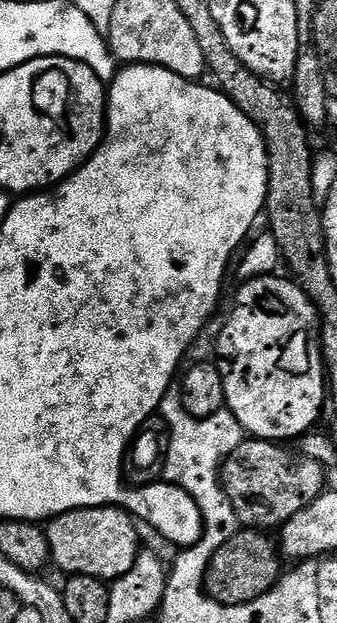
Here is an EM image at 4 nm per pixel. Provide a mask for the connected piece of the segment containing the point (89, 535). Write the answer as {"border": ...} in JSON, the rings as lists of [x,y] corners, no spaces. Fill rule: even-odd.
{"border":[[[101,505],[95,509],[73,509],[70,513],[62,513],[45,526],[44,532],[50,544],[51,562],[55,566],[58,564],[63,574],[79,573],[113,583],[128,575],[136,563],[140,552],[137,528],[135,518],[127,510]]]}

